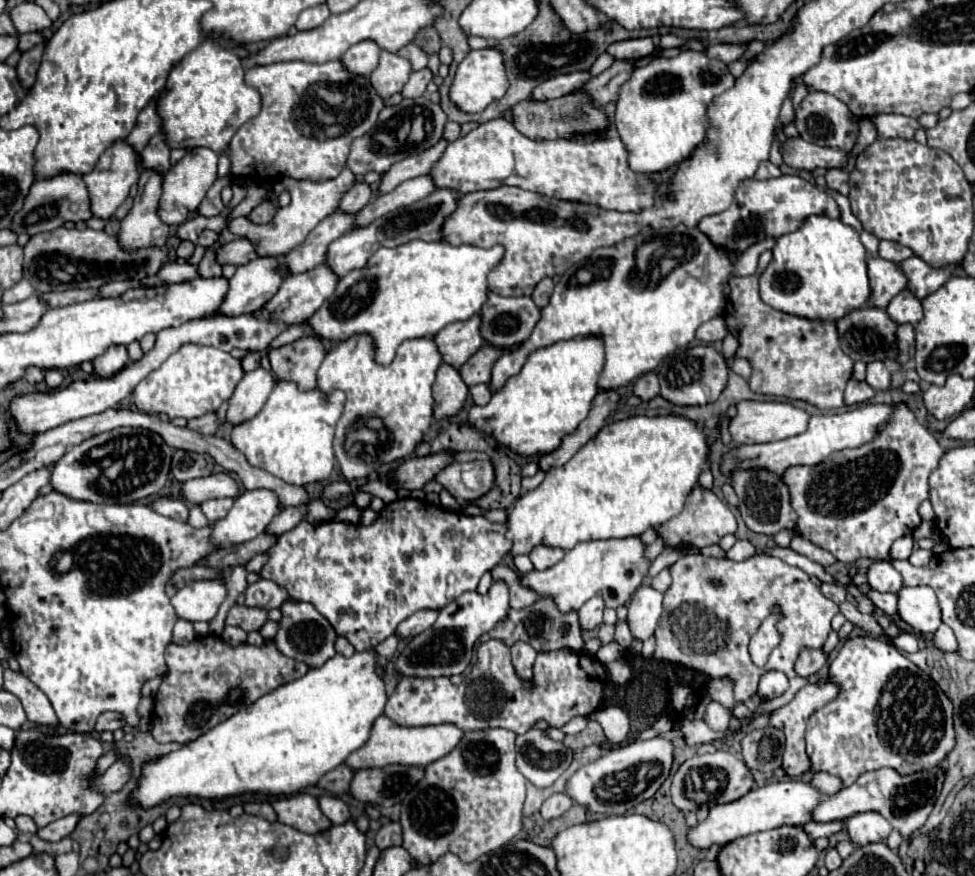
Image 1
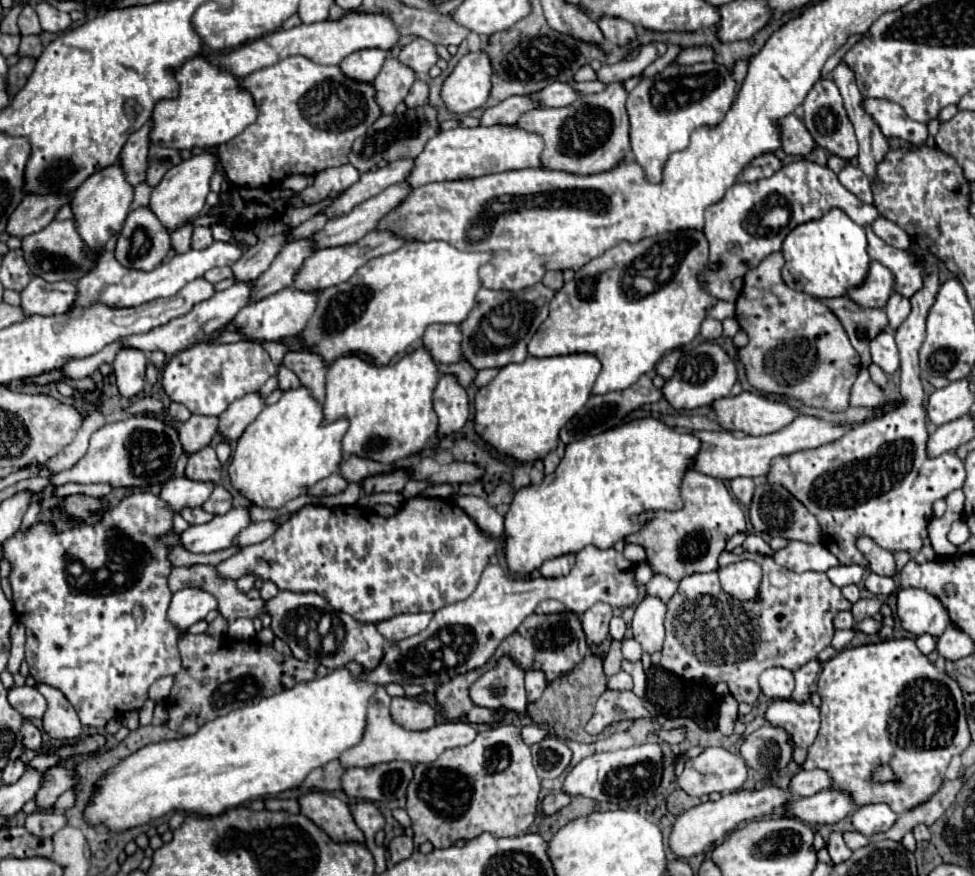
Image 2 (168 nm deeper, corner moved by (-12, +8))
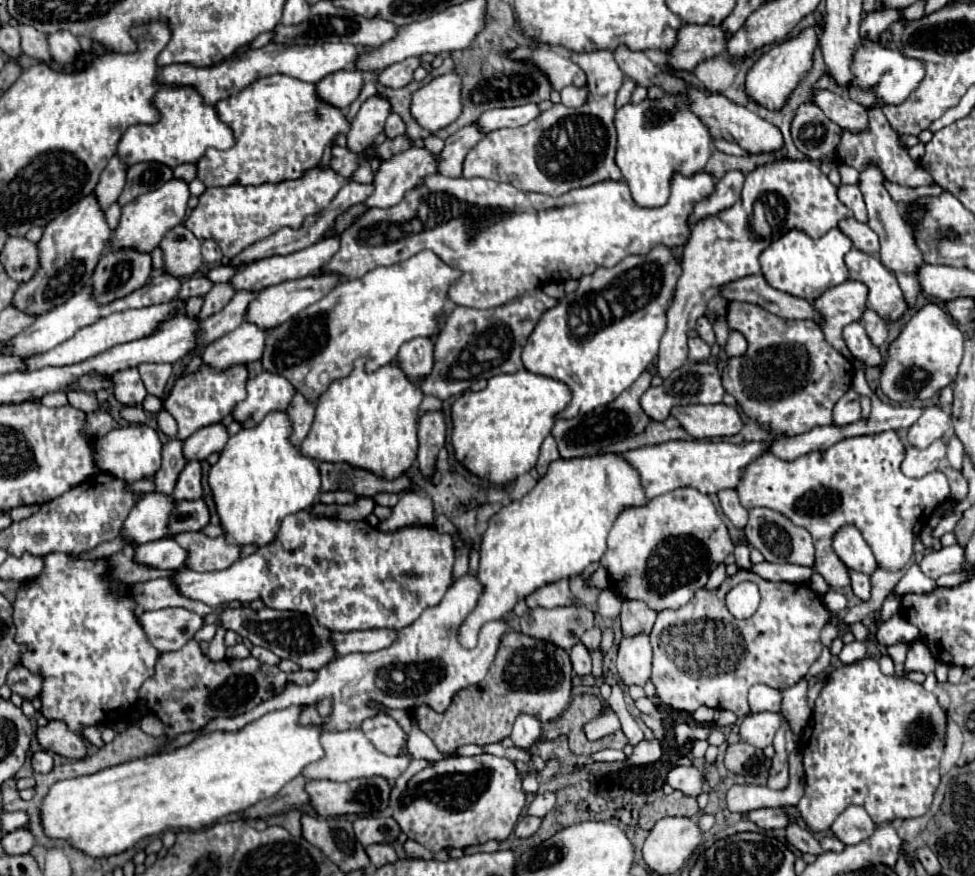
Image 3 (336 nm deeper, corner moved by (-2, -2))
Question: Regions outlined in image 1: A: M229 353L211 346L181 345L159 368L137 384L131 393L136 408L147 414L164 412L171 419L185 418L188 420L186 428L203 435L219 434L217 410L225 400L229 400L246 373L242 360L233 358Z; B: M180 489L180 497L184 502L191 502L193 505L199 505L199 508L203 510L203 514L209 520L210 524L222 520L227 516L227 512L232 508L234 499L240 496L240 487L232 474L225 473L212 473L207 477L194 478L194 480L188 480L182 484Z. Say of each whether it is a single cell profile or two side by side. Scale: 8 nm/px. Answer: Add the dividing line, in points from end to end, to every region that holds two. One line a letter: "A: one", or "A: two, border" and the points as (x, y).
A: two, border (215, 413), (208, 411), (188, 420)
B: two, border (234, 498), (227, 496), (205, 499), (199, 505)

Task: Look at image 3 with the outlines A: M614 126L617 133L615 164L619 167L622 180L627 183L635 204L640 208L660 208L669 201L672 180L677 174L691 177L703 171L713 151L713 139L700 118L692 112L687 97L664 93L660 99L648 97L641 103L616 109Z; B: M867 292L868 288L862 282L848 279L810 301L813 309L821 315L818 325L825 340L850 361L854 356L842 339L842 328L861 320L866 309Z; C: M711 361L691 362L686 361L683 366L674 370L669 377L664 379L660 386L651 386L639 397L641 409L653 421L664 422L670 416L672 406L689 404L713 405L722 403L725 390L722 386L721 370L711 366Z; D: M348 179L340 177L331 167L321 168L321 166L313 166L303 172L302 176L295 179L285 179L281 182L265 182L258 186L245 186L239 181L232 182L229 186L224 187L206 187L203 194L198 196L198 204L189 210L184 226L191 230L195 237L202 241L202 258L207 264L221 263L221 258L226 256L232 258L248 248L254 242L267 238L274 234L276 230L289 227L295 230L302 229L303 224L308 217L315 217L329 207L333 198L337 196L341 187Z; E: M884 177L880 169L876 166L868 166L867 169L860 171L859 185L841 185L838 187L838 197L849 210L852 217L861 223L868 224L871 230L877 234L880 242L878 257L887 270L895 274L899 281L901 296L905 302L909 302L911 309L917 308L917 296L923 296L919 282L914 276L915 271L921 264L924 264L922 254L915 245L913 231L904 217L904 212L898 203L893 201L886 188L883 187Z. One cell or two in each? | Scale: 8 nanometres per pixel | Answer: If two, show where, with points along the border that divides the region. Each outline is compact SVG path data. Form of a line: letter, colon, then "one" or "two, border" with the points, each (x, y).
A: one
B: one
C: one
D: two, border (202, 241), (207, 238), (212, 239), (224, 255)
E: two, border (858, 185), (857, 187), (862, 194), (867, 213), (866, 223)

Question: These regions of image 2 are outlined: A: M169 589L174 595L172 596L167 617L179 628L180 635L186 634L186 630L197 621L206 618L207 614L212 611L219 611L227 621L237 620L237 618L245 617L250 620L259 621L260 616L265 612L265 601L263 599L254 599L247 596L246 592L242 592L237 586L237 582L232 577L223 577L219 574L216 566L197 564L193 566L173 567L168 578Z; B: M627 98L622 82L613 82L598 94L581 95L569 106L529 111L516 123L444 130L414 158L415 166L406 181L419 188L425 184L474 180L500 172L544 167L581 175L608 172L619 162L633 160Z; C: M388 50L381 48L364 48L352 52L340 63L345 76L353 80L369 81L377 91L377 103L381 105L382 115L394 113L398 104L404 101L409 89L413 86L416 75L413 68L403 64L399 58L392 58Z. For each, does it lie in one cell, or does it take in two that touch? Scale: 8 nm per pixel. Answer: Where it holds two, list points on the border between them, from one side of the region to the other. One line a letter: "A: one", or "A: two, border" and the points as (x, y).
A: two, border (174, 593), (182, 587), (201, 587), (211, 592), (219, 601), (218, 609)
B: two, border (515, 123), (530, 130), (538, 131), (542, 135), (544, 142), (542, 160), (544, 166)
C: two, border (388, 54), (380, 70), (372, 80), (373, 82)

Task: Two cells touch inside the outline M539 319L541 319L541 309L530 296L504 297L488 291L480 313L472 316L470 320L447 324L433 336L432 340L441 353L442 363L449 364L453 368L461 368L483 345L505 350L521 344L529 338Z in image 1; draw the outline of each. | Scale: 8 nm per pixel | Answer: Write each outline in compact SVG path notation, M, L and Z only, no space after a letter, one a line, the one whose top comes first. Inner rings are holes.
M488 291L487 299L480 311L481 337L484 345L494 346L503 350L519 345L531 335L534 326L541 319L541 309L530 296L504 297Z
M477 313L470 320L452 322L441 328L432 340L441 353L442 363L461 368L484 345L480 327L481 315Z

